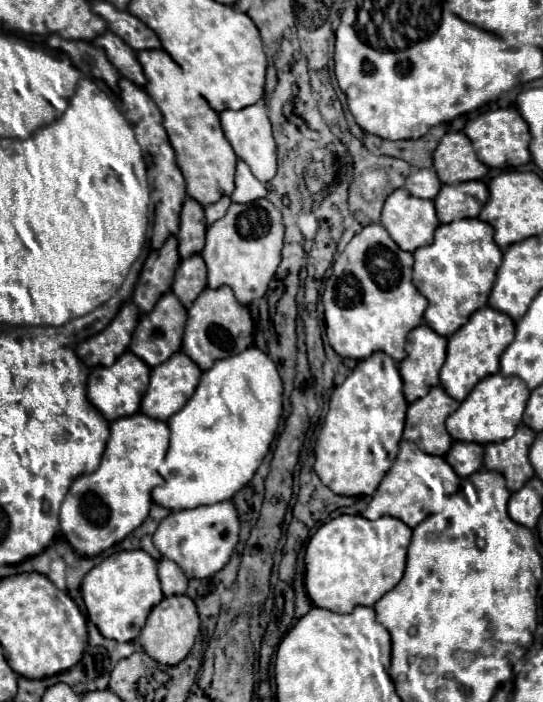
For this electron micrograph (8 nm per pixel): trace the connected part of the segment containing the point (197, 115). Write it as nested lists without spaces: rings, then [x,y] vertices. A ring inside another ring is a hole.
[[[143,50],[137,54],[141,66],[143,66],[143,72],[145,72],[145,78],[147,78],[147,94],[153,98],[153,102],[159,106],[161,114],[163,114],[163,126],[167,130],[167,136],[169,136],[169,142],[177,154],[177,166],[187,182],[187,194],[197,200],[201,206],[207,206],[207,204],[213,204],[217,202],[221,196],[231,196],[233,192],[233,174],[235,174],[235,164],[237,164],[237,156],[233,152],[233,148],[229,146],[227,138],[223,136],[223,130],[221,130],[221,124],[219,124],[219,114],[205,102],[205,98],[201,94],[193,94],[193,90],[181,90],[183,86],[179,86],[179,74],[177,74],[177,66],[169,64],[173,62],[171,56],[165,52],[165,50]]]

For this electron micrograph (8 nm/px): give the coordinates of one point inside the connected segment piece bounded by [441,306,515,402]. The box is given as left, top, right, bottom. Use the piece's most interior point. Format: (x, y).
(473, 353)

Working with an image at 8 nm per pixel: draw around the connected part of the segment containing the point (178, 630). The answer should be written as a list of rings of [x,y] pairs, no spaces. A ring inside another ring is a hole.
[[[165,596],[149,614],[143,630],[141,630],[141,644],[145,648],[145,652],[155,658],[161,664],[177,664],[181,662],[193,648],[195,638],[199,636],[199,612],[195,602],[187,596]]]

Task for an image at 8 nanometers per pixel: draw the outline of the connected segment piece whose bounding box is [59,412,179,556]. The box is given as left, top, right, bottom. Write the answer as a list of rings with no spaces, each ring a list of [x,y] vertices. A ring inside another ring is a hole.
[[[141,412],[115,420],[111,424],[111,438],[107,442],[101,466],[91,474],[75,478],[61,506],[59,520],[67,542],[73,546],[75,552],[81,552],[81,556],[97,556],[99,552],[111,548],[115,542],[121,542],[147,518],[151,506],[151,490],[155,486],[163,486],[165,478],[177,466],[179,466],[177,454],[169,454],[169,428],[165,422],[153,420]]]

